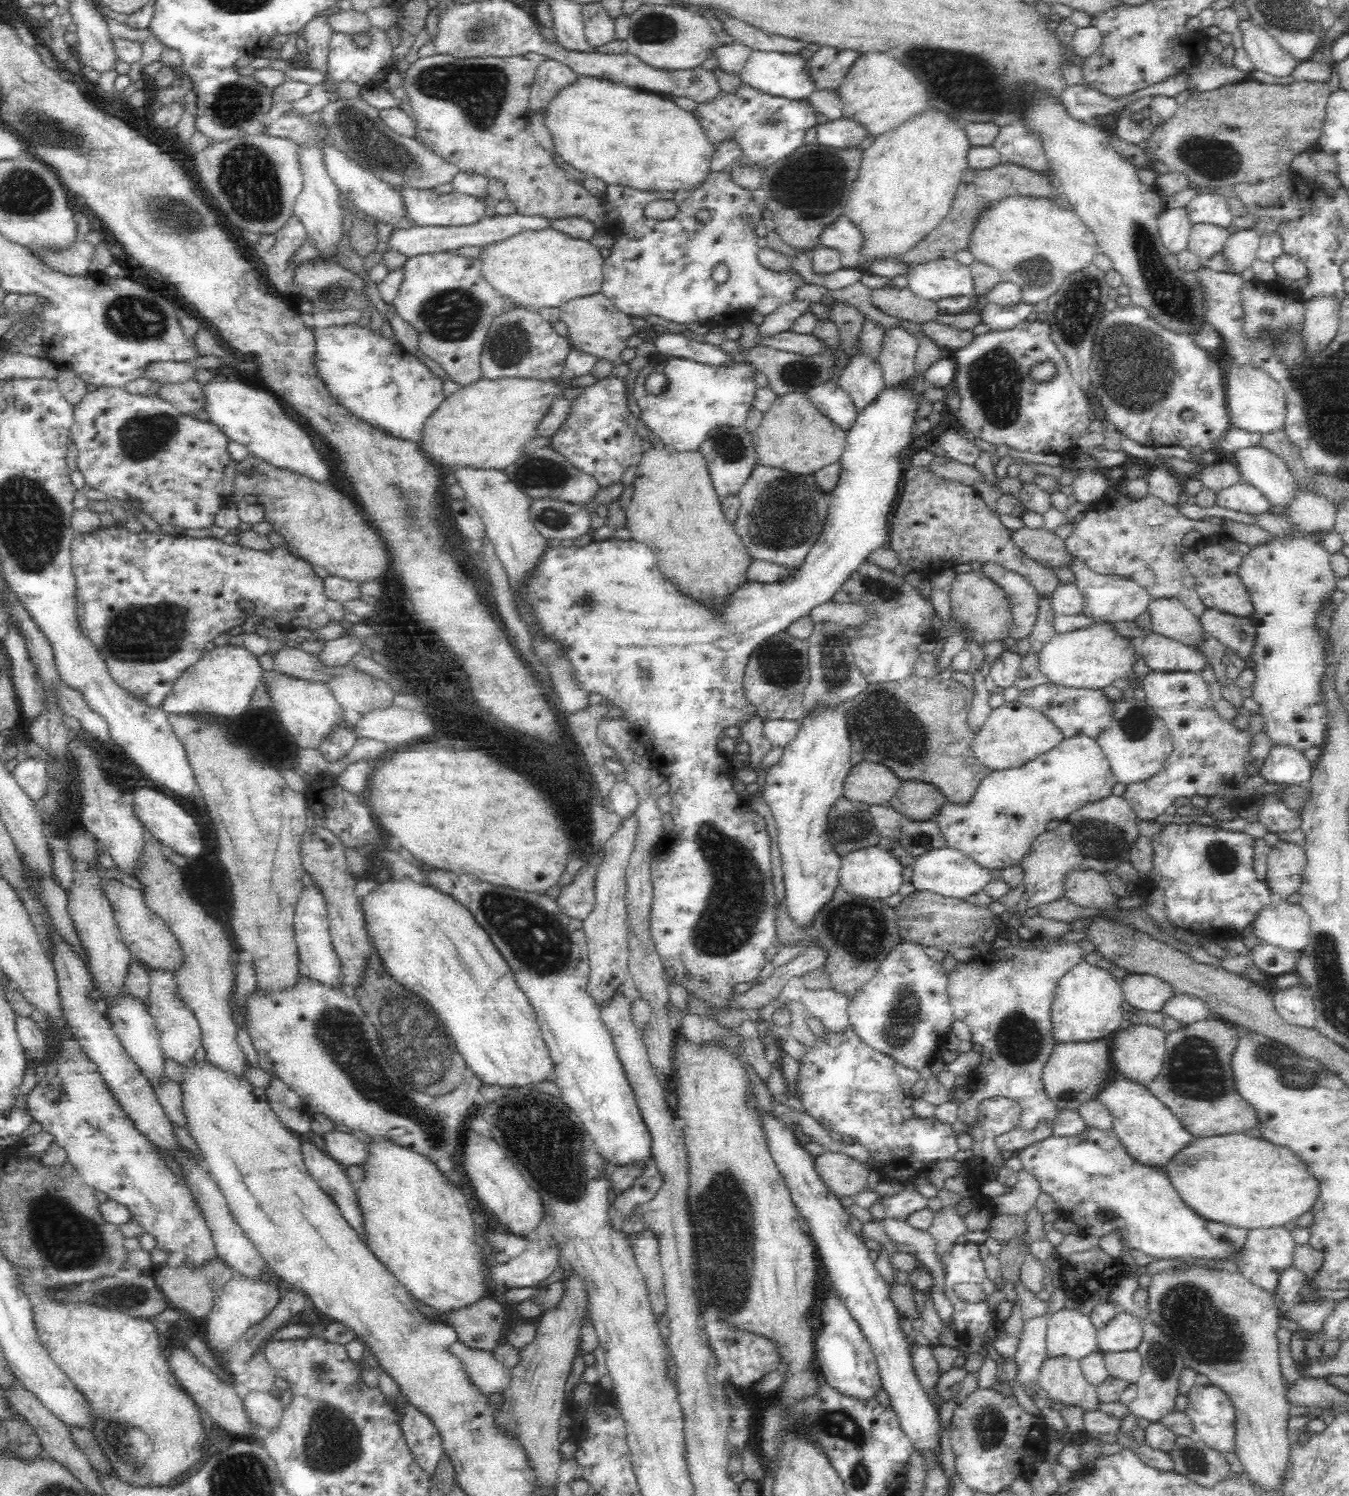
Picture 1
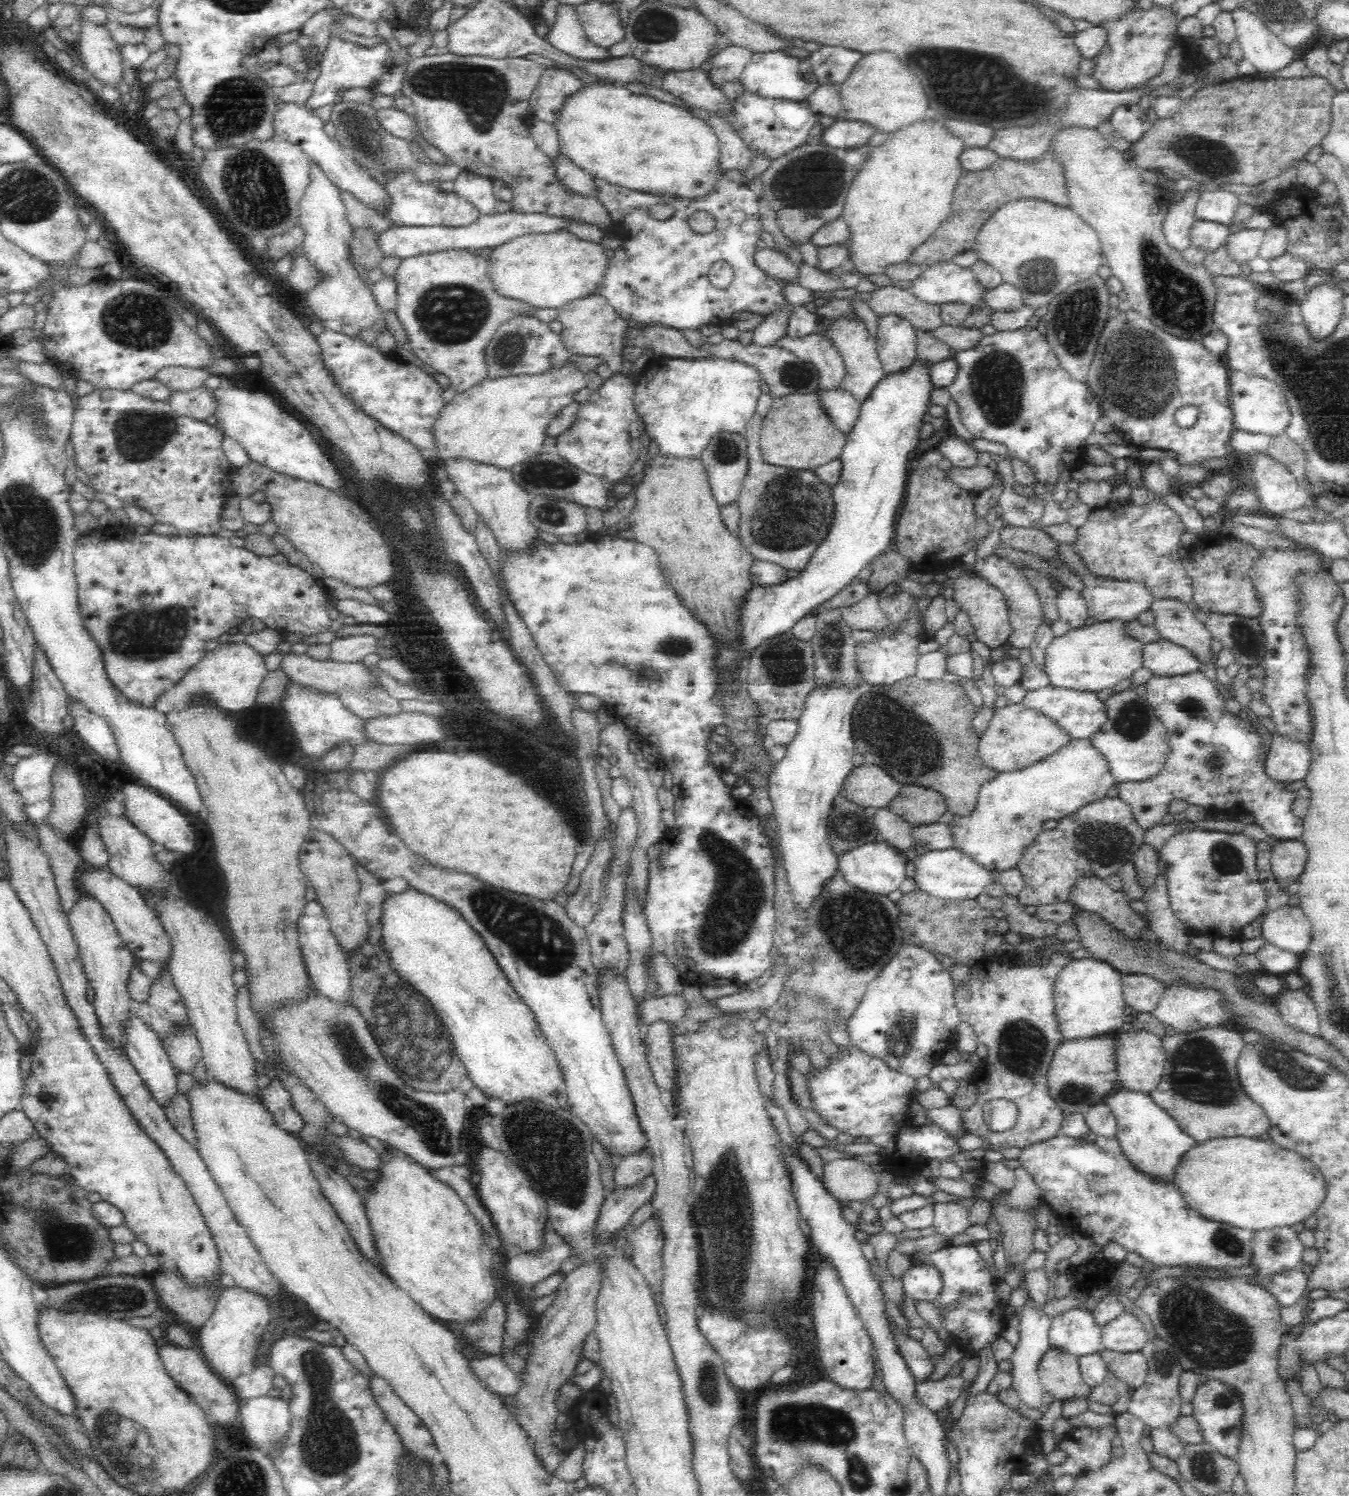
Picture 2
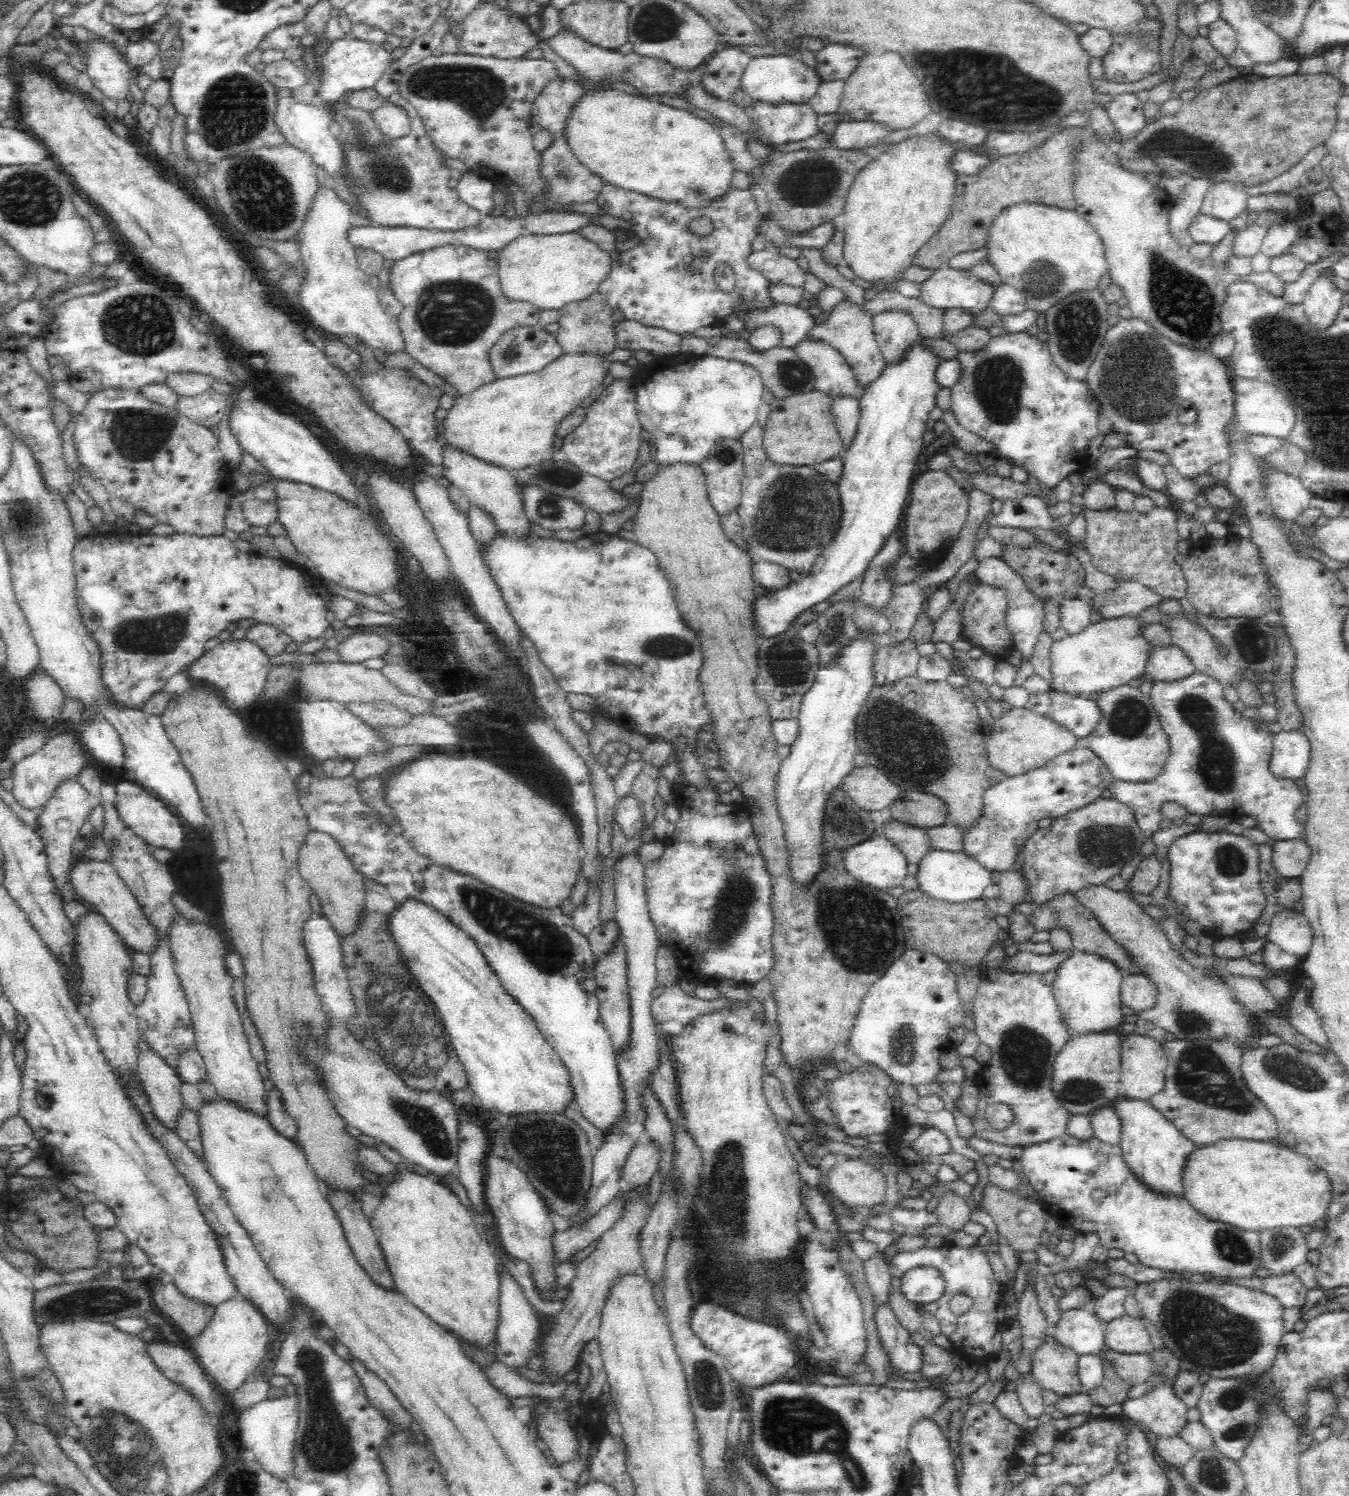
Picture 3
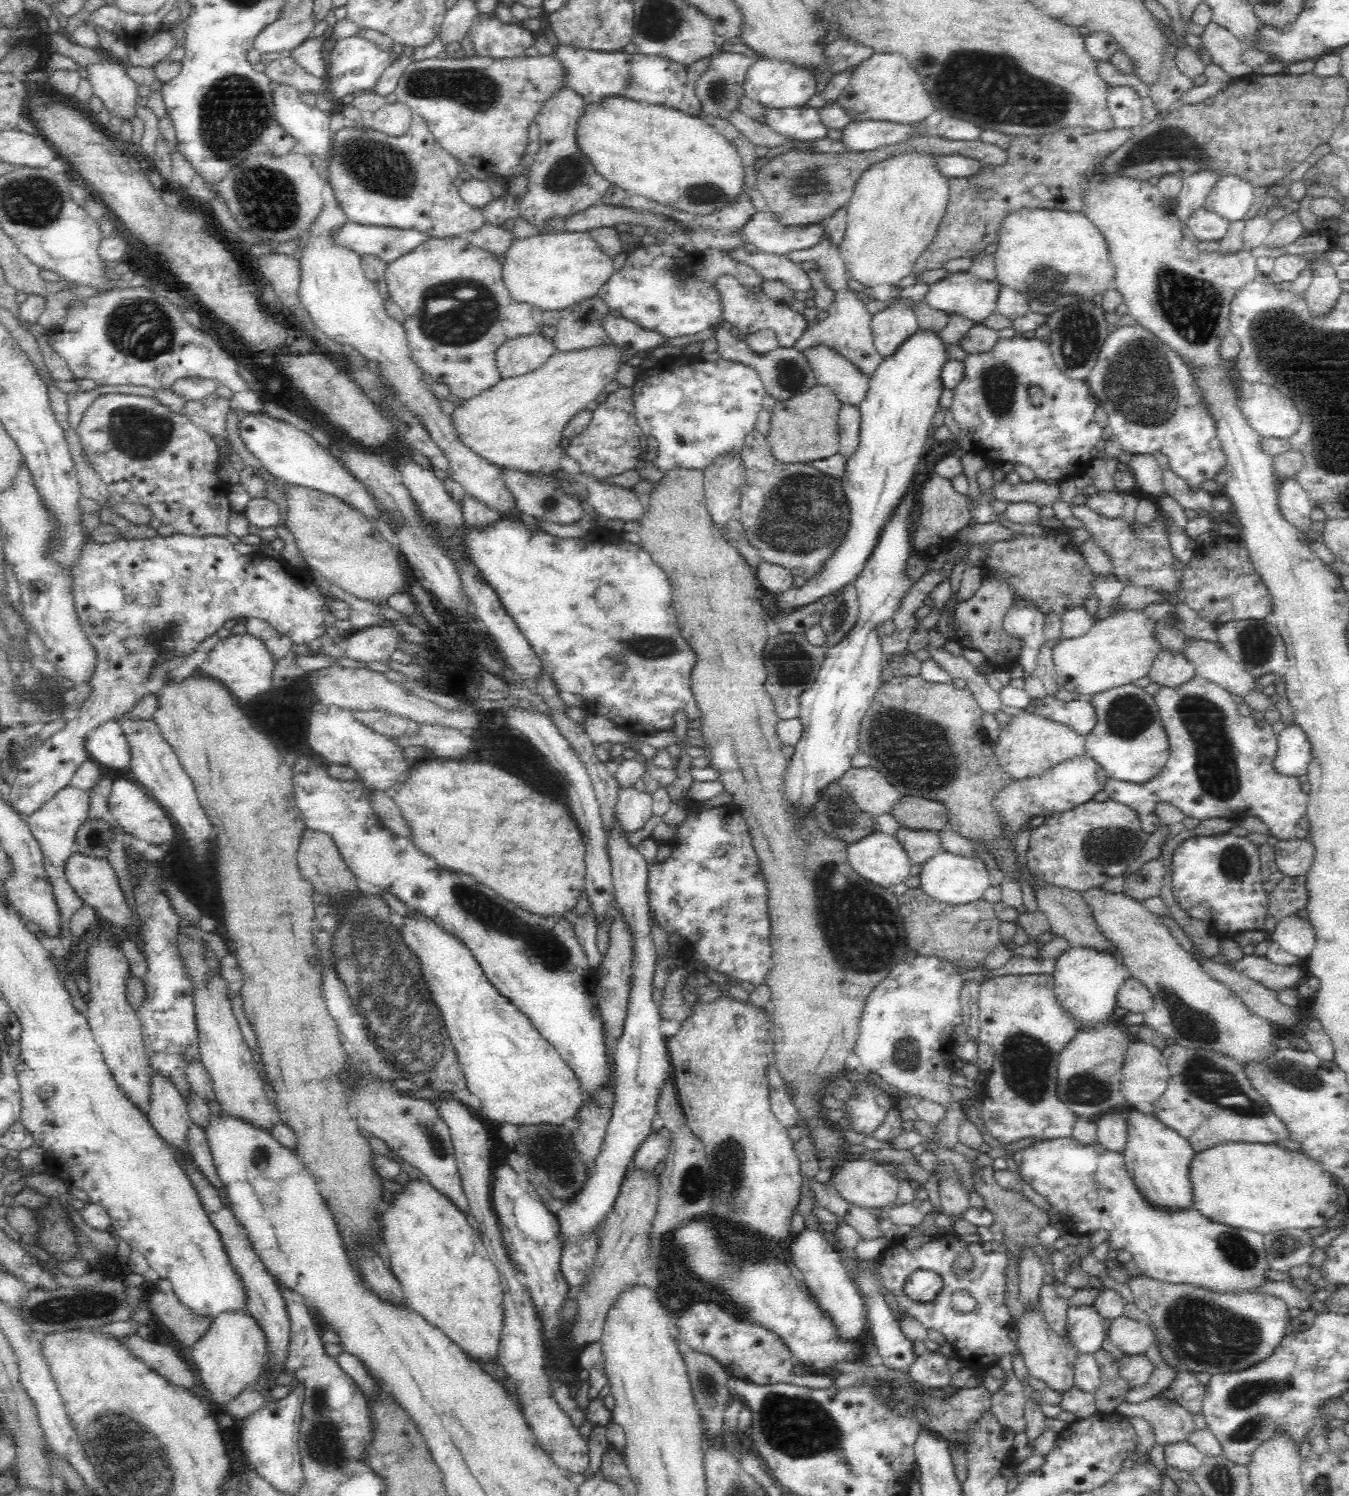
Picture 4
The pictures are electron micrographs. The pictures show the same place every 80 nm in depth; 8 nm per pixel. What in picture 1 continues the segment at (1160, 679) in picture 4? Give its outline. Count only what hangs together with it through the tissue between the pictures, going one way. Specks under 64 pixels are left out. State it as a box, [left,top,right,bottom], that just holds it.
[1136,631,1208,674]

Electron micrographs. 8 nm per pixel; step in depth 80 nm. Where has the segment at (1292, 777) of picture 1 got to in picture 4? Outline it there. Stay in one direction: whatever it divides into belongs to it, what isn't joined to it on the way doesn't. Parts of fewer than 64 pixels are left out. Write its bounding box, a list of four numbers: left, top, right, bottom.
[1272,725,1311,777]

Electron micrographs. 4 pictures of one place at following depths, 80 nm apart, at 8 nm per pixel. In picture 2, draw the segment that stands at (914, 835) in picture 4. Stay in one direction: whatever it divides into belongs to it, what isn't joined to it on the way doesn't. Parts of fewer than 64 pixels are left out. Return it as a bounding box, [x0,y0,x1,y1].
[873,807,917,860]

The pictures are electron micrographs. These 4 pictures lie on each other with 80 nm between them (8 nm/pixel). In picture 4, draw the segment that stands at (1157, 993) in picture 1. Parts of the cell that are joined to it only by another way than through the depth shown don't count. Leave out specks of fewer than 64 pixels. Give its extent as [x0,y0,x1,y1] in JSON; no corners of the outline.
[1117,977,1153,1013]

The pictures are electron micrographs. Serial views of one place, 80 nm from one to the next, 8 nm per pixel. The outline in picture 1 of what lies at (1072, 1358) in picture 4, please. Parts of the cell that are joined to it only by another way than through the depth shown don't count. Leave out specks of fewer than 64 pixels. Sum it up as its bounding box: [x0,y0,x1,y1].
[1036,1358,1100,1413]

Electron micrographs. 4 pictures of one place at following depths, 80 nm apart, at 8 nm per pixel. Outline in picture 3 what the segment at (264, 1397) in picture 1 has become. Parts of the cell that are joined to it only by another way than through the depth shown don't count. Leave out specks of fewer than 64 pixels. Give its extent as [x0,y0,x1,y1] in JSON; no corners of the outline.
[235,1391,298,1480]

